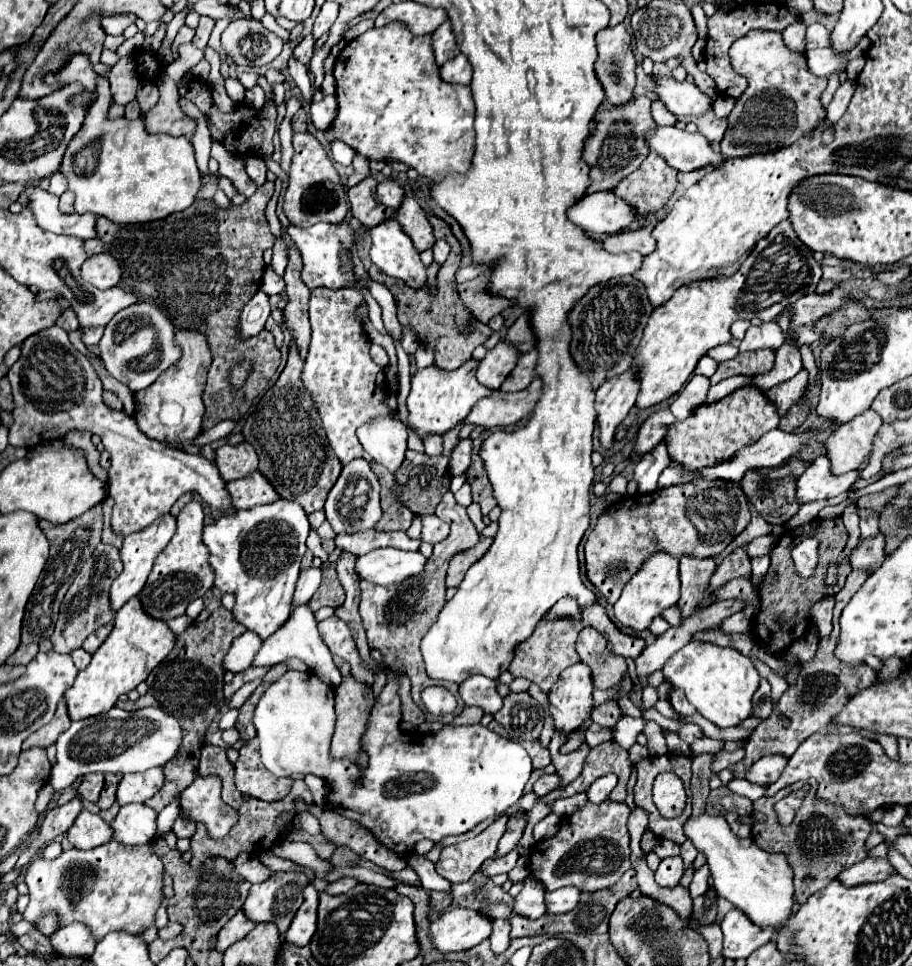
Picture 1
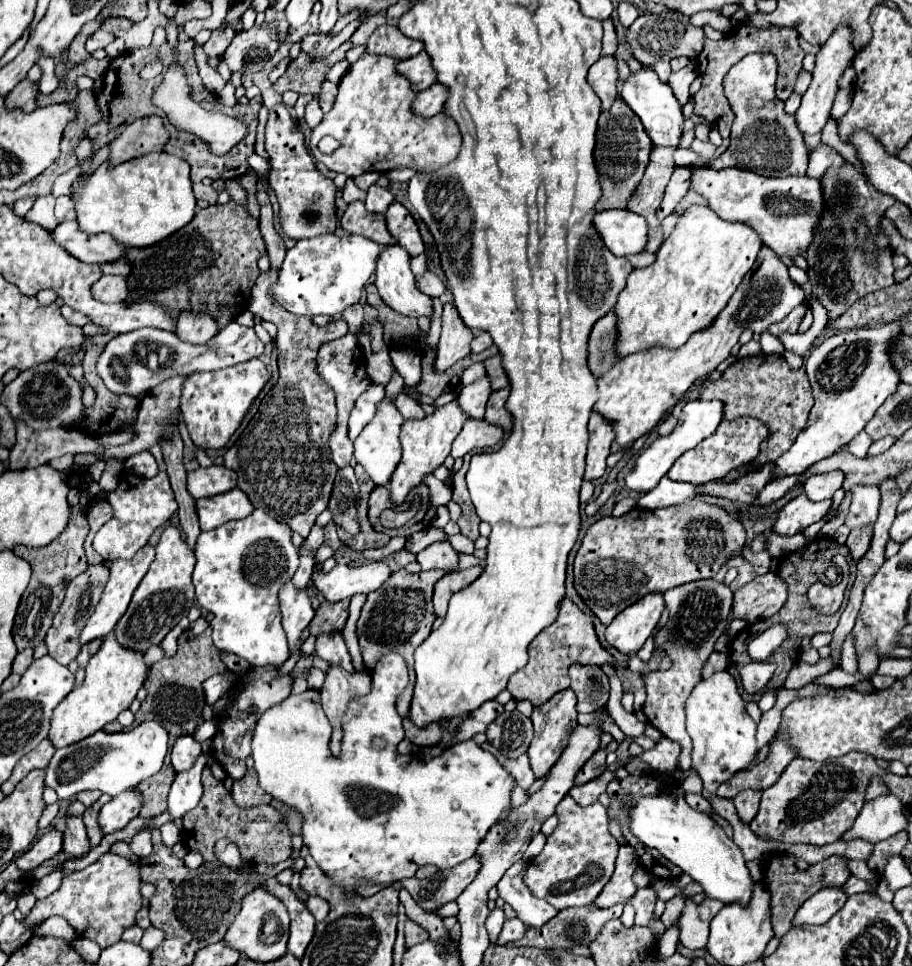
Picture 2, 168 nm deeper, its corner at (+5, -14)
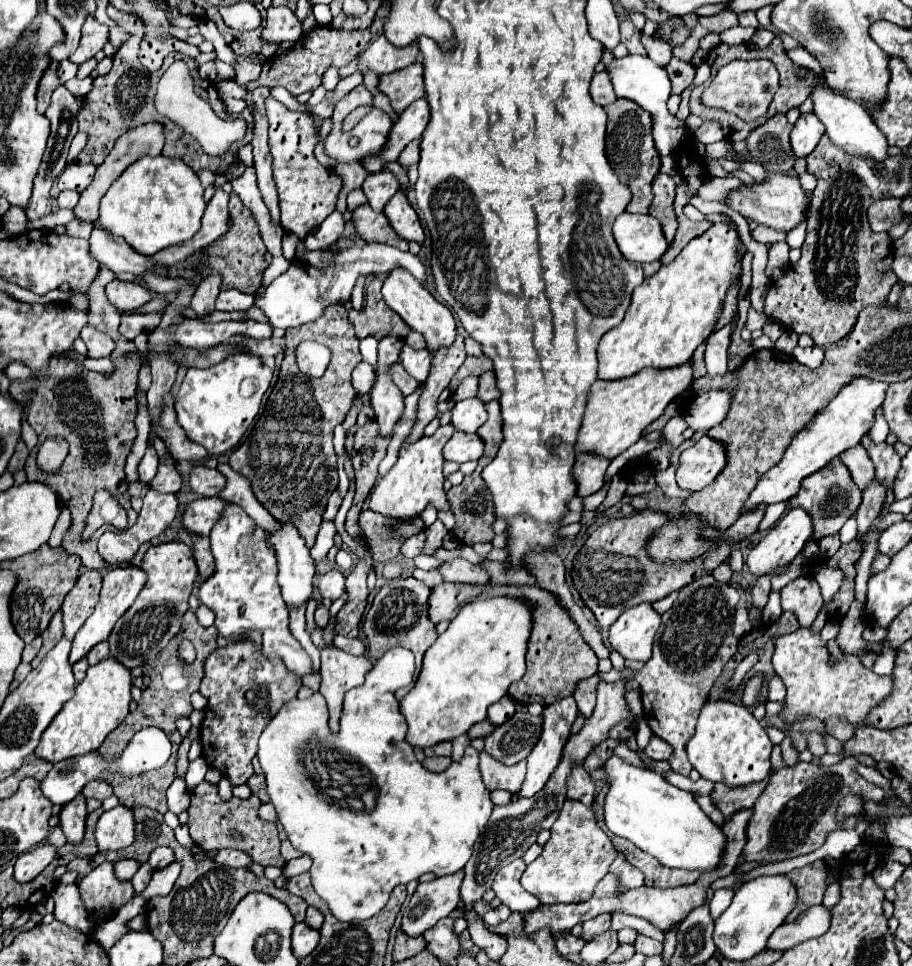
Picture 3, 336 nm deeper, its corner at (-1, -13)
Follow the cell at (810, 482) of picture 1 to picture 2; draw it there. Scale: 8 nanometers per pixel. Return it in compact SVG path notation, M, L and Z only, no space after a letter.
M800 493L796 499L792 499L790 503L786 503L780 509L776 523L772 525L772 531L782 537L802 533L812 523L818 523L826 515L828 507L830 507L830 501L812 503L812 501L808 501L808 497L804 493Z

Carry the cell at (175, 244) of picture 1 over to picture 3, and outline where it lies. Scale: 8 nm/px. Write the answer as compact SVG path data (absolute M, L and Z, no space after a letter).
M234 192L230 194L230 230L222 238L218 238L210 246L206 246L202 250L202 254L206 254L210 274L222 274L222 282L228 282L228 288L236 288L246 294L256 294L260 290L262 272L268 266L264 262L266 246L260 238L260 232L258 232L254 218L242 206L240 198Z

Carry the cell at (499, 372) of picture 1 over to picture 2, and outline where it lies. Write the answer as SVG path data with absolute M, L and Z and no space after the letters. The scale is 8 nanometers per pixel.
M482 377L480 381L474 381L472 385L466 385L458 391L458 407L468 415L468 419L482 419L486 411L486 403L490 397L488 377Z

